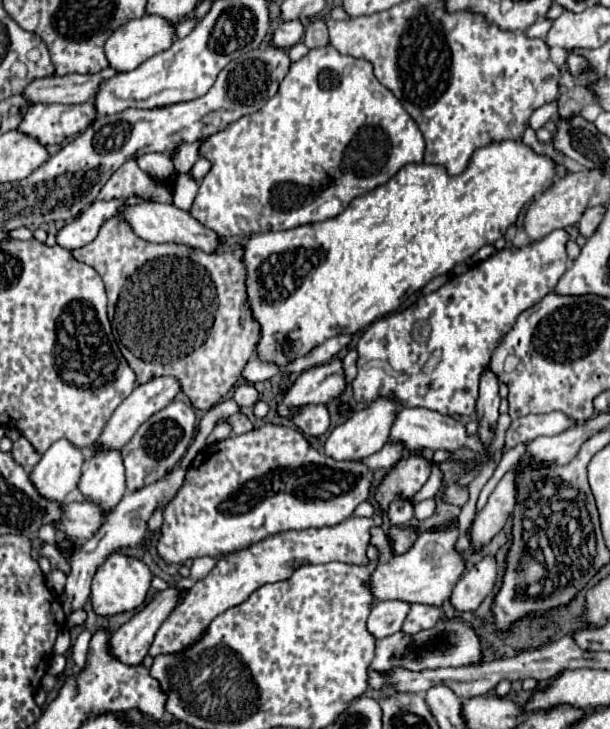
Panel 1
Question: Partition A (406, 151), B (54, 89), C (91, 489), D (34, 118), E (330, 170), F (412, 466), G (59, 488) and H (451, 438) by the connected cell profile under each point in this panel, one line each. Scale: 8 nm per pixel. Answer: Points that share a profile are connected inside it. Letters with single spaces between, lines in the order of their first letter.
A E
B
C
D
F
G
H

